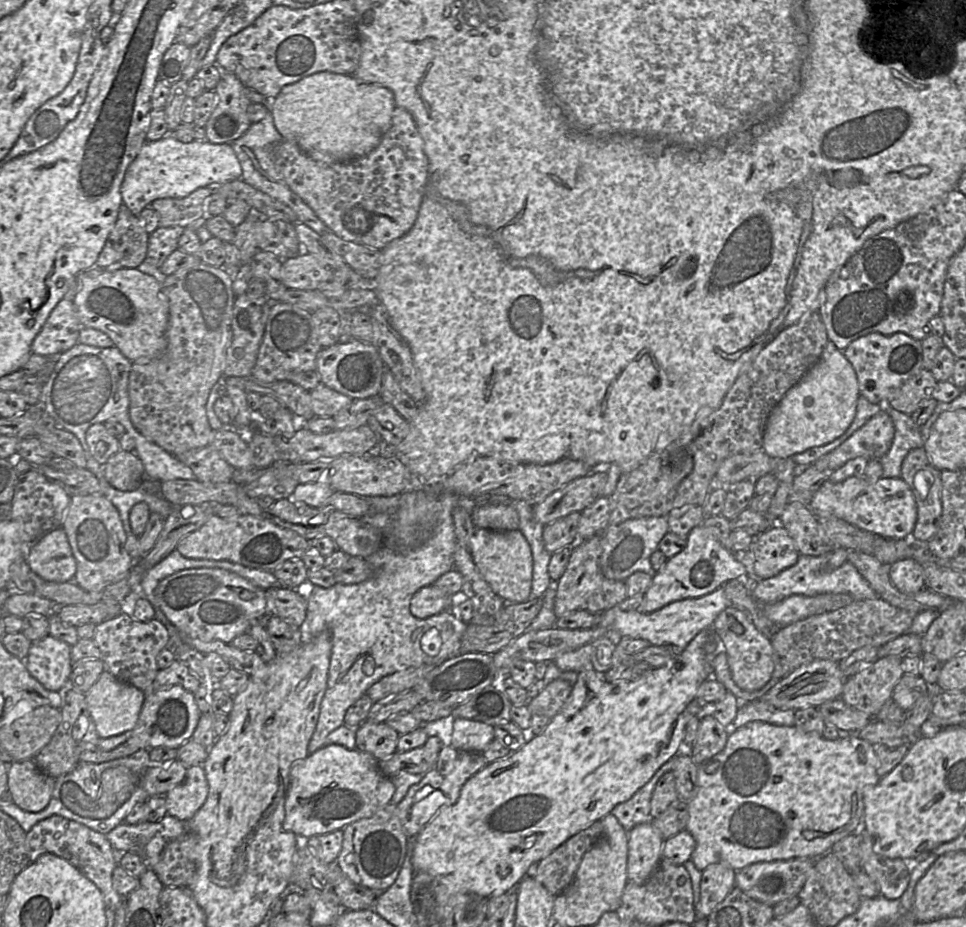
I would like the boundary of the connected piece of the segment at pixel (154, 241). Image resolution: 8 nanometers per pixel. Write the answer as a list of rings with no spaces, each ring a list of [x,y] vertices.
[[[180,226],[158,227],[150,234],[144,262],[161,268],[167,257],[179,248],[178,241],[184,229]]]

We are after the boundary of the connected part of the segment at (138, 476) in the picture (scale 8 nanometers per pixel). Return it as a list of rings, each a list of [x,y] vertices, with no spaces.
[[[123,450],[108,459],[103,472],[110,485],[121,491],[133,491],[145,479],[145,469],[139,457]]]

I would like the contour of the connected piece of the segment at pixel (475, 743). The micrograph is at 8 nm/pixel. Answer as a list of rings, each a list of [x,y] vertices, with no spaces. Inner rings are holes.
[[[455,718],[449,745],[468,752],[482,753],[494,739],[494,726],[480,721]]]

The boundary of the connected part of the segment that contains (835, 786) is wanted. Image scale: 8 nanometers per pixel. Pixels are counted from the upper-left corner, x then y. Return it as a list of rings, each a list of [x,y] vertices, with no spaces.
[[[754,721],[750,722],[740,728],[733,729],[731,727],[730,733],[725,745],[725,748],[718,754],[716,754],[710,760],[707,760],[701,764],[697,765],[697,786],[696,786],[696,793],[694,797],[688,801],[688,811],[689,811],[689,820],[686,825],[686,829],[691,835],[694,837],[696,841],[696,847],[694,852],[691,856],[691,861],[695,864],[695,866],[703,871],[707,866],[714,864],[714,863],[727,863],[729,864],[735,871],[741,870],[742,868],[749,866],[754,863],[759,862],[773,862],[773,861],[785,861],[794,858],[819,858],[828,851],[831,851],[832,846],[845,836],[850,833],[853,833],[856,829],[861,816],[863,815],[863,791],[866,786],[875,785],[880,780],[880,777],[877,775],[877,765],[878,759],[875,754],[874,746],[869,742],[857,737],[857,735],[850,735],[851,731],[840,731],[840,737],[836,740],[827,740],[822,735],[818,734],[817,732],[804,732],[803,730],[794,726],[779,726],[770,724],[767,722],[762,721]]]

